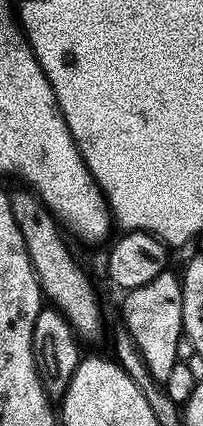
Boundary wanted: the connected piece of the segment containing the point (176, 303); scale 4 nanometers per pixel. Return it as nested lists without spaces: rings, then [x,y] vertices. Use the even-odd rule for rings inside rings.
[[[169,270],[144,288],[129,291],[124,302],[125,327],[146,358],[151,375],[162,384],[168,383],[174,368],[180,364],[180,344],[185,337],[183,281],[174,274]]]

